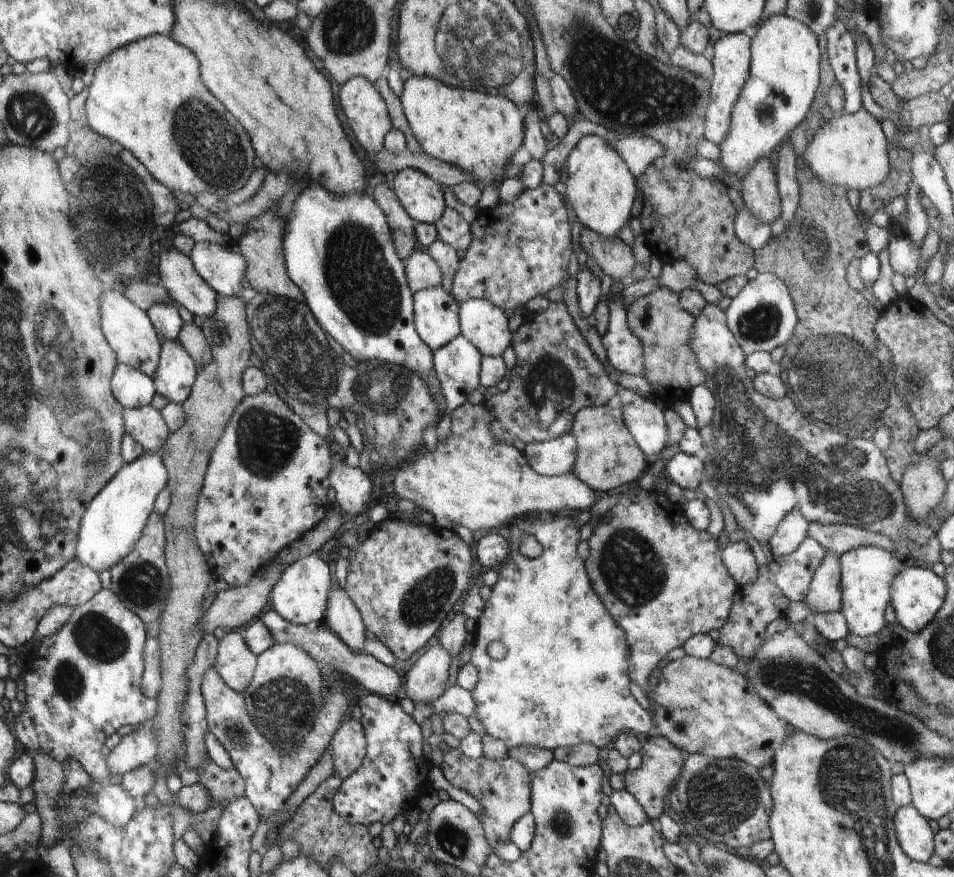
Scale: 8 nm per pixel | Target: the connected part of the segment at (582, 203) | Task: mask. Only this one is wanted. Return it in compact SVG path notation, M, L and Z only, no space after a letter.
M589 135L582 138L570 152L566 169L568 182L565 200L574 208L578 220L584 227L607 240L619 238L620 230L630 220L630 212L636 198L634 184L637 184L623 158L602 137Z

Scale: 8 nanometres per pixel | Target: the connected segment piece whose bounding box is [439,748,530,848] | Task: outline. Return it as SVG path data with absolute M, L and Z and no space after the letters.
M457 748L444 755L439 768L453 787L472 794L482 805L483 814L479 818L492 848L497 842L510 842L515 824L530 812L530 774L527 766L509 757L503 760L484 756L471 759Z

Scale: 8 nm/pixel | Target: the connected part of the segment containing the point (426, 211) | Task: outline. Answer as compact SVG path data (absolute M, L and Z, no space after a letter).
M403 169L396 173L393 184L400 205L418 224L435 224L442 217L447 204L444 192L426 173Z

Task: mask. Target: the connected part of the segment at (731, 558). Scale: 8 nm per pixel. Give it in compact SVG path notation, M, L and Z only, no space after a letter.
M746 541L729 543L722 551L724 565L738 586L756 581L759 566Z

